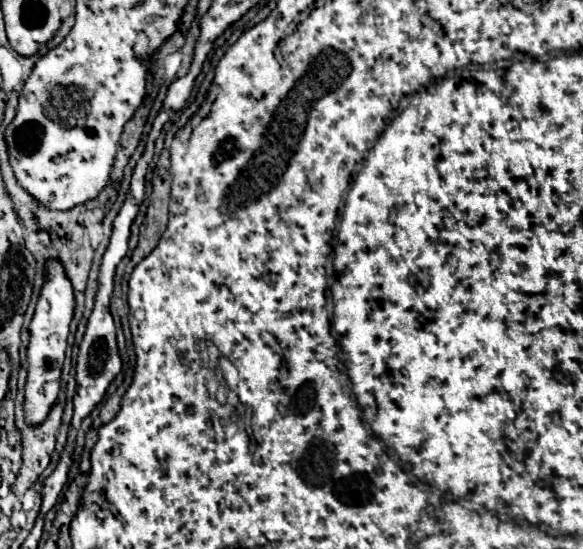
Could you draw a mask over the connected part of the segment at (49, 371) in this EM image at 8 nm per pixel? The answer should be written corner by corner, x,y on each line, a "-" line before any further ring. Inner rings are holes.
58,260
46,264
46,284
40,292
36,312
30,324
30,346
28,346
28,378
26,378
26,422
40,424
48,410
52,408
60,392
60,370
66,354
68,326
74,312
74,294
72,284
64,274
64,268

